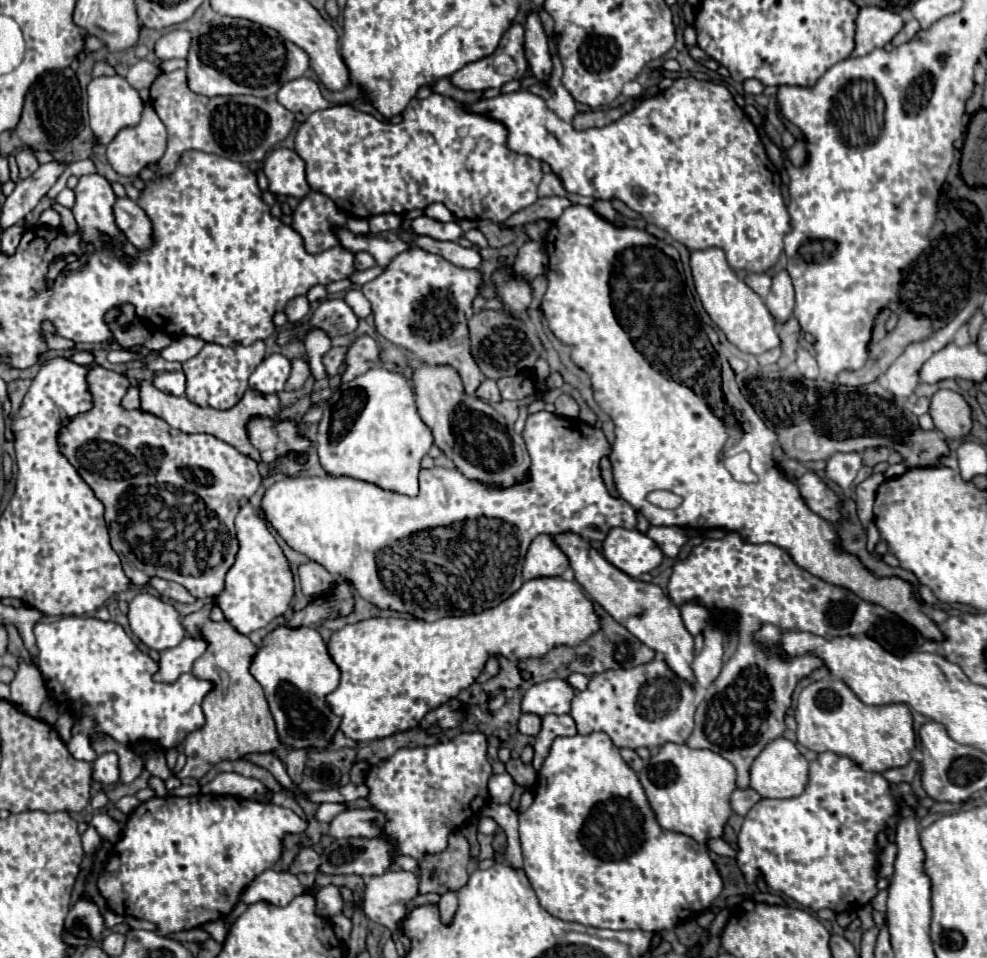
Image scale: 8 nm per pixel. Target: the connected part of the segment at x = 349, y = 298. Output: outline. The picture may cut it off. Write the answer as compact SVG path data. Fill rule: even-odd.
M360 289L348 291L344 300L359 318L364 319L370 315L370 301L364 297Z

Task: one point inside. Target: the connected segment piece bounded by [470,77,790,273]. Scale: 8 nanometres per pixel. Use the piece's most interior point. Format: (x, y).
(688, 160)

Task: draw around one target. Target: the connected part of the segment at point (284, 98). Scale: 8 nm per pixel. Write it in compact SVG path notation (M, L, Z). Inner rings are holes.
M300 77L298 81L288 81L286 85L282 85L282 89L276 93L276 101L282 107L286 107L288 111L292 111L292 113L300 111L306 117L320 109L334 106L322 97L318 81L314 81L310 77Z

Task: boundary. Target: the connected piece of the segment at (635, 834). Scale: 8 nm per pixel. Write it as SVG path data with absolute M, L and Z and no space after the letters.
M590 733L590 735L574 735L574 737L558 737L552 747L550 755L542 765L542 771L538 775L536 787L534 787L534 803L518 815L520 819L520 843L524 853L524 871L532 883L532 889L538 895L540 905L554 917L562 921L576 921L588 927L606 927L606 929L642 929L642 931L664 931L674 929L682 919L690 919L698 915L700 911L706 911L712 901L722 891L722 879L708 855L708 847L696 843L692 837L666 831L662 829L654 813L648 805L648 799L644 795L644 789L636 777L636 773L622 761L620 749L606 737L606 733Z

